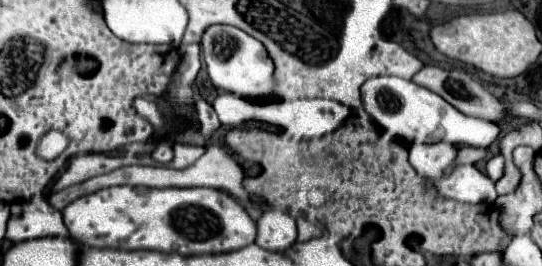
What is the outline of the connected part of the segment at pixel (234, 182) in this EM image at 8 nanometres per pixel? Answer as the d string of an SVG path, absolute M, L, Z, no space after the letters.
M209 140L209 146L205 150L205 154L189 168L185 170L169 170L169 168L153 168L153 166L123 166L123 168L117 168L115 172L109 172L109 174L103 174L103 176L95 176L83 184L75 184L71 188L65 188L65 190L59 190L55 194L51 194L47 200L53 208L57 210L63 210L69 202L73 202L75 198L79 196L85 196L85 194L91 194L95 190L101 190L101 188L107 188L107 186L121 186L121 184L129 184L129 186L147 186L147 188L195 188L195 186L207 186L207 188L217 188L217 190L225 190L229 194L233 194L237 200L247 200L247 192L243 190L241 186L241 180L243 180L243 170L241 166L229 156L227 148L221 144L221 142L211 142Z

